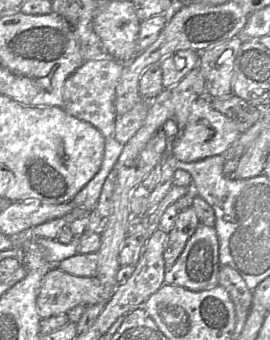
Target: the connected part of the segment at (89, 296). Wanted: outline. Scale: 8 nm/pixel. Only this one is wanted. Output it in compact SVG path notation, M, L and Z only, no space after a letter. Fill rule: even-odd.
M59 267L51 268L44 276L36 300L36 308L40 318L48 318L66 314L75 306L107 303L114 290L103 285L96 277L81 277L69 274Z

